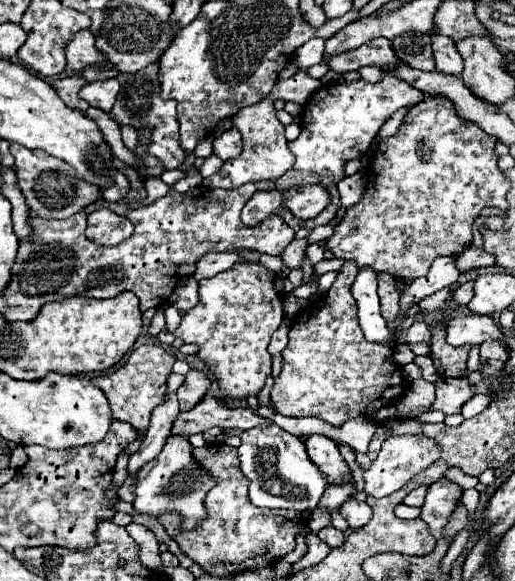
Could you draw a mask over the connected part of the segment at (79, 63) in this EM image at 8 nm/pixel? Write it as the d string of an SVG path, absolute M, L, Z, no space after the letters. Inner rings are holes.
M84 29L84 31L78 31L66 43L66 71L80 73L82 69L86 69L90 65L114 67L112 63L108 63L108 59L104 55L100 55L100 51L96 51L94 35L88 29Z

